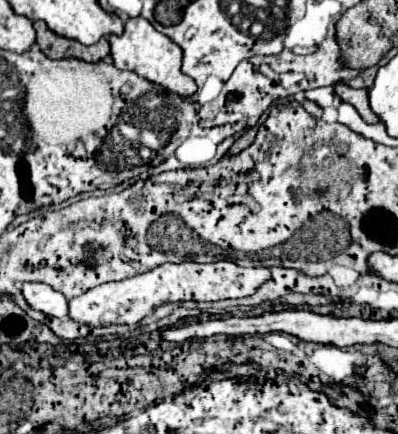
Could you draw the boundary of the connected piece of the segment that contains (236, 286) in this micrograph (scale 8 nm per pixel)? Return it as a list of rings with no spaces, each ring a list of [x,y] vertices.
[[[218,260],[210,264],[182,262],[182,264],[160,264],[144,274],[120,282],[108,282],[98,288],[88,290],[86,294],[70,300],[70,318],[90,326],[110,326],[110,324],[136,324],[148,316],[162,302],[178,300],[224,300],[224,298],[244,298],[254,294],[266,280],[270,270],[260,268],[242,268],[232,260]]]

